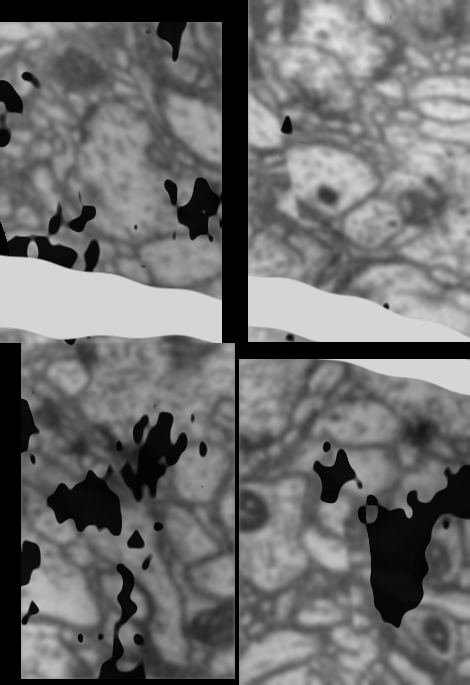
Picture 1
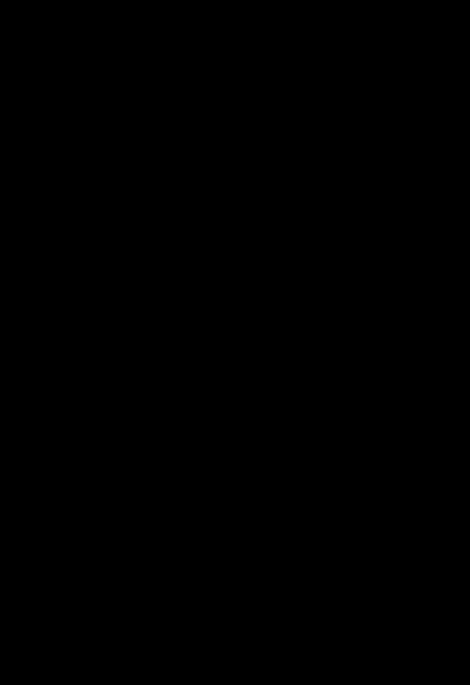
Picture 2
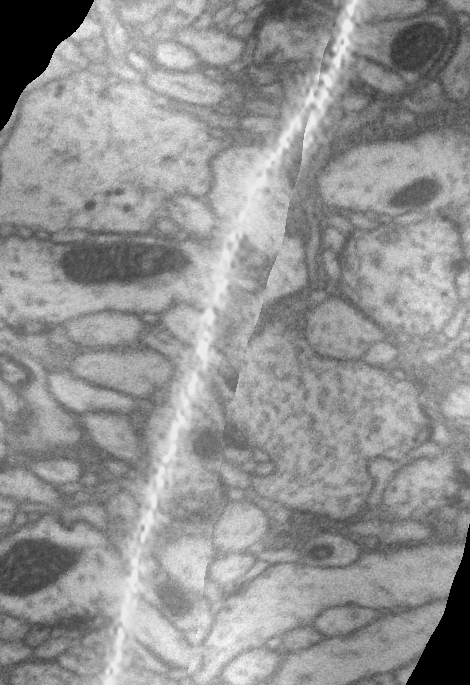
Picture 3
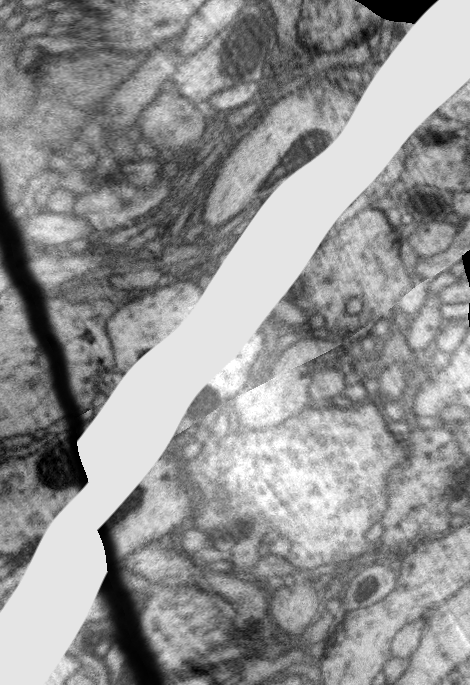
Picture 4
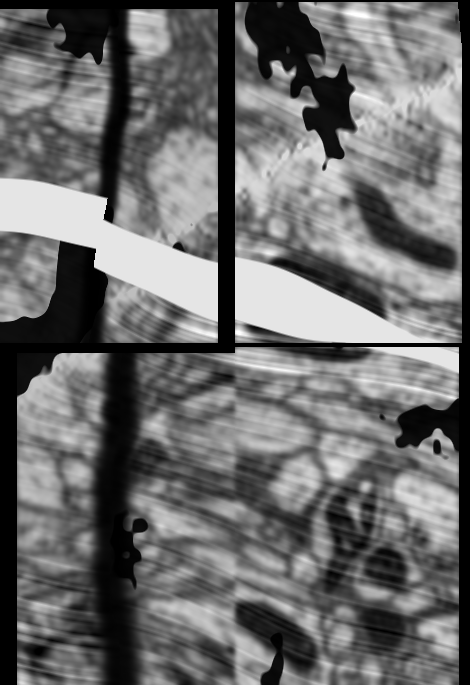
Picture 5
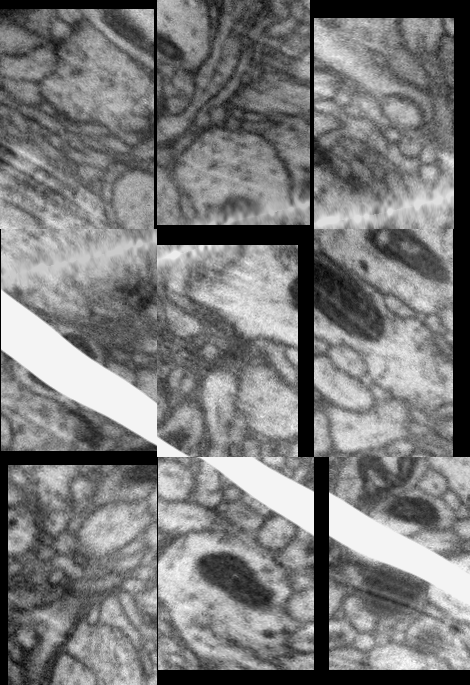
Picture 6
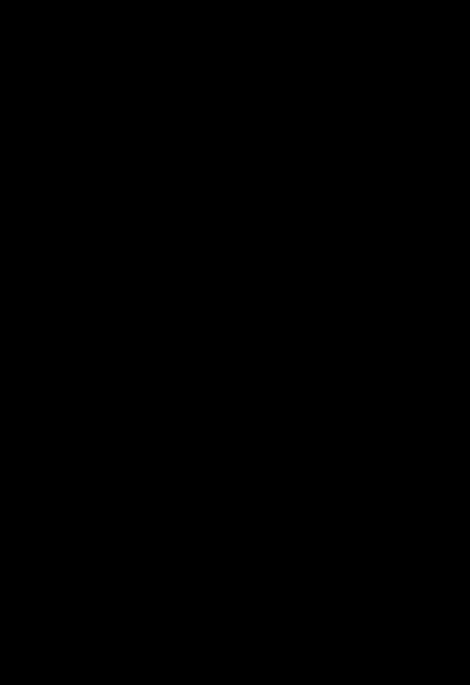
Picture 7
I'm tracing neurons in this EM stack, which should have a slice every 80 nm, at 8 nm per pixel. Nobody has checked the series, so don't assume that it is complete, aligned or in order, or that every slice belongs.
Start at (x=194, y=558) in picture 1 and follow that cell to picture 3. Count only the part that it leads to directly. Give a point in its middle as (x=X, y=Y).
(x=230, y=568)

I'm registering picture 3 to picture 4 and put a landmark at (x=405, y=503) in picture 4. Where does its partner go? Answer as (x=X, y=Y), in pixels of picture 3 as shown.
(x=407, y=487)

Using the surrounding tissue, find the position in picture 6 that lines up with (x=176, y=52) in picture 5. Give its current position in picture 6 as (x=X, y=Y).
(x=218, y=64)

